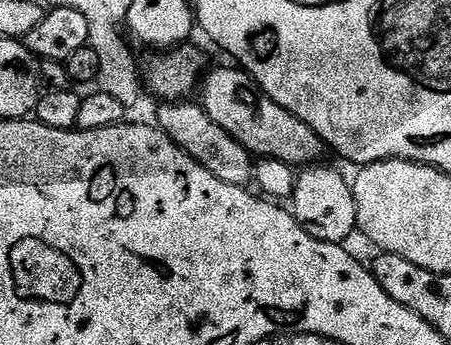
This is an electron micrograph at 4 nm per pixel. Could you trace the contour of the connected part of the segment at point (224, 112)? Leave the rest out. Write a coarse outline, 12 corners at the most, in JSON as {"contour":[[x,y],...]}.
{"contour":[[238,66],[201,79],[207,116],[252,156],[296,169],[321,136]]}

